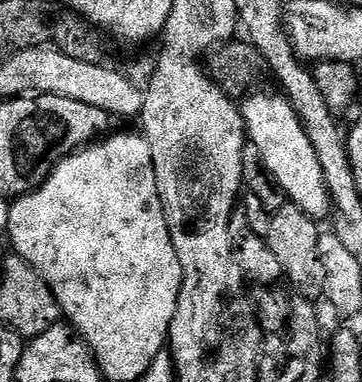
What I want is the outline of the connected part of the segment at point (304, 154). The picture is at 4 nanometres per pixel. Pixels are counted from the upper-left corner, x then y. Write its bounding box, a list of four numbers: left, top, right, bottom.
[240,92,330,219]

